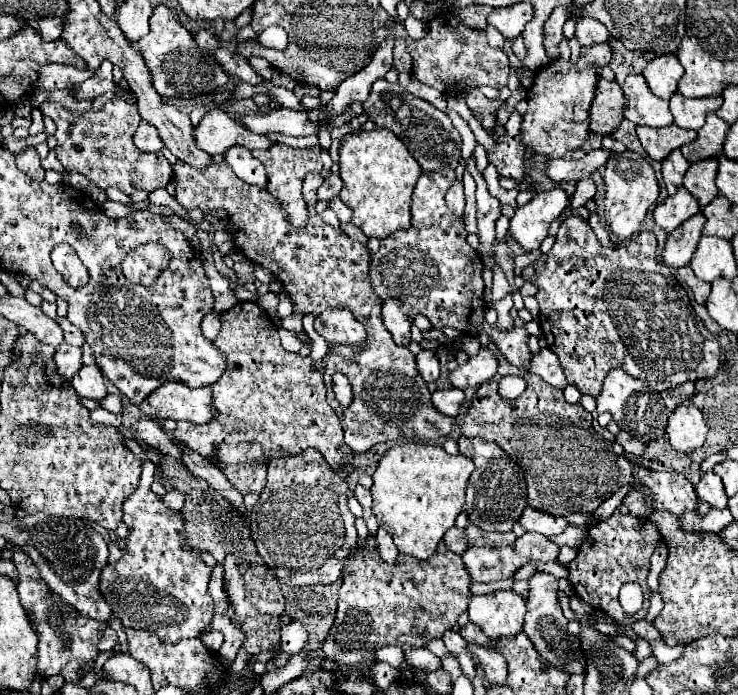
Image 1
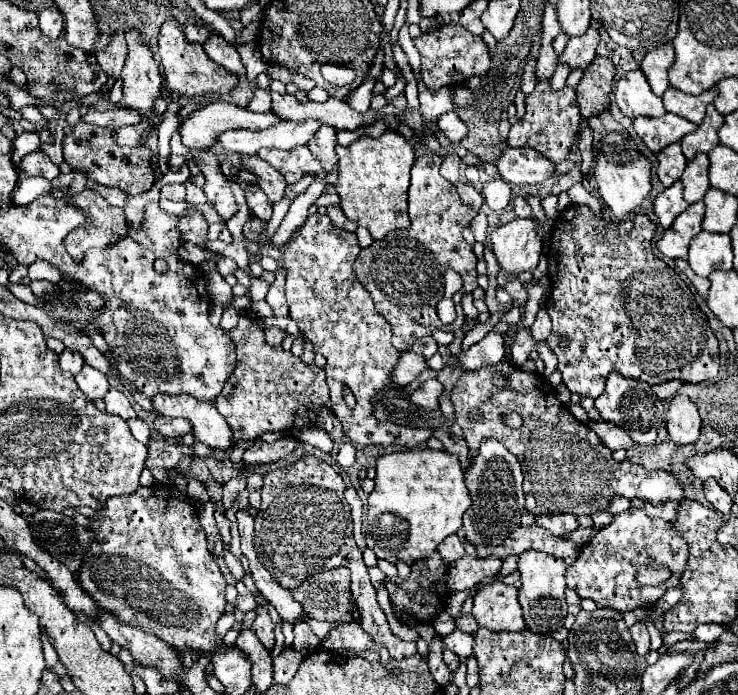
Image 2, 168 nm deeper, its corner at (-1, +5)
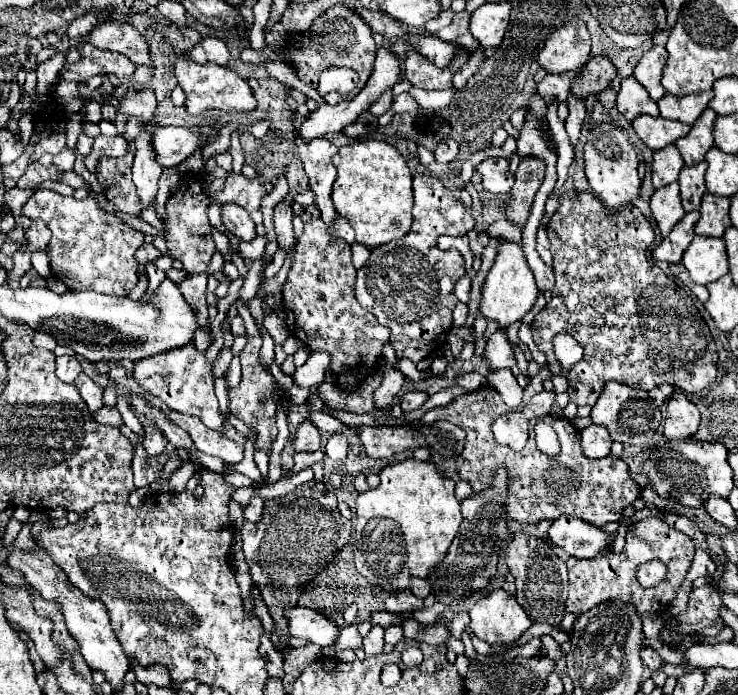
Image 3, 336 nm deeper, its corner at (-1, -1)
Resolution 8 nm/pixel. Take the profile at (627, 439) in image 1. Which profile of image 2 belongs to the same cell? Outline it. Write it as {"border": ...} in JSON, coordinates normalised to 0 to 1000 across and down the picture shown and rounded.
{"border":[[[812,606],[812,609],[801,609],[798,614],[806,617],[809,626],[817,632],[817,637],[822,637],[822,643],[828,643],[831,649],[833,646],[852,646],[858,640],[855,629],[841,614],[836,614],[833,609]]]}

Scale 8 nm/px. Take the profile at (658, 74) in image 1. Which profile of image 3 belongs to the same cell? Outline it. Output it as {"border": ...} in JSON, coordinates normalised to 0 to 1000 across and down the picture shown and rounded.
{"border":[[[890,65],[890,68],[882,68],[860,94],[858,108],[877,128],[885,145],[893,145],[901,137],[901,128],[896,122],[896,105],[901,96],[901,85],[904,85],[901,68]]]}

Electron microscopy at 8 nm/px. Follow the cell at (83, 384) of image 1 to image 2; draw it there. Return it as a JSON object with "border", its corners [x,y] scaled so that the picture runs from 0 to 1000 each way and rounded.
{"border":[[[112,525],[112,531],[102,540],[102,548],[107,554],[107,560],[118,568],[118,574],[129,577],[129,574],[140,574],[142,565],[148,563],[148,551],[145,551],[145,542],[131,534],[129,528],[123,525]]]}

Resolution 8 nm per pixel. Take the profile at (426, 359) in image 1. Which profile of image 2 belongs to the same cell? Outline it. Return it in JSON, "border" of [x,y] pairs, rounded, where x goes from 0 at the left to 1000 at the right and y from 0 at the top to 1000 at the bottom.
{"border":[[[551,505],[543,511],[541,525],[533,534],[533,545],[538,554],[554,554],[557,548],[562,548],[573,534],[579,531],[579,517],[573,511],[565,511],[560,505]]]}

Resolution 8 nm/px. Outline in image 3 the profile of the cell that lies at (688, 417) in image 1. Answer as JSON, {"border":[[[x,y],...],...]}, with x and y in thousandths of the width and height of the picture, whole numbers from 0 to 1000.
{"border":[[[912,563],[904,580],[904,603],[898,626],[904,632],[931,632],[939,629],[947,614],[947,588],[931,574],[925,563]]]}

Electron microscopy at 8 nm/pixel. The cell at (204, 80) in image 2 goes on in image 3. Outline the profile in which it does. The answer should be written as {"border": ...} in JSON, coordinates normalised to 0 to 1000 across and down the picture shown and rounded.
{"border":[[[240,82],[240,88],[237,88],[237,111],[240,111],[245,128],[253,137],[251,157],[253,157],[256,165],[272,165],[280,157],[321,160],[321,163],[332,163],[332,160],[348,157],[348,145],[346,145],[337,122],[318,102],[313,102],[308,96],[297,96],[291,91],[267,94],[262,88]]]}

